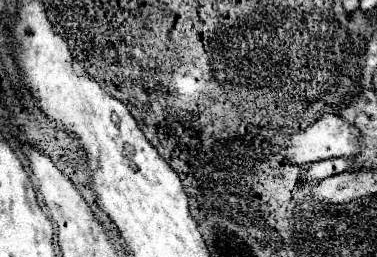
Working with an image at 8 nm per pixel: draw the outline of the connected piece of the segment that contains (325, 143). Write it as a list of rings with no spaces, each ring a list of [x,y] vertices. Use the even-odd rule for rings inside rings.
[[[326,114],[304,132],[292,134],[286,148],[288,162],[308,164],[360,152],[360,130],[336,114]]]

